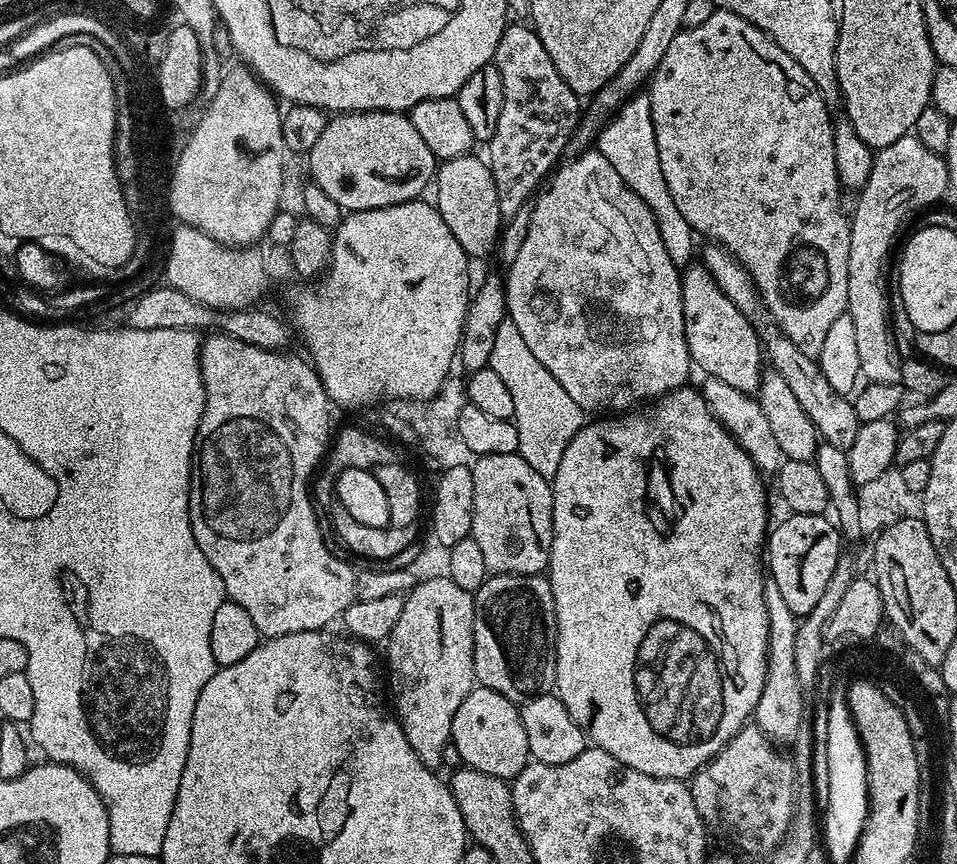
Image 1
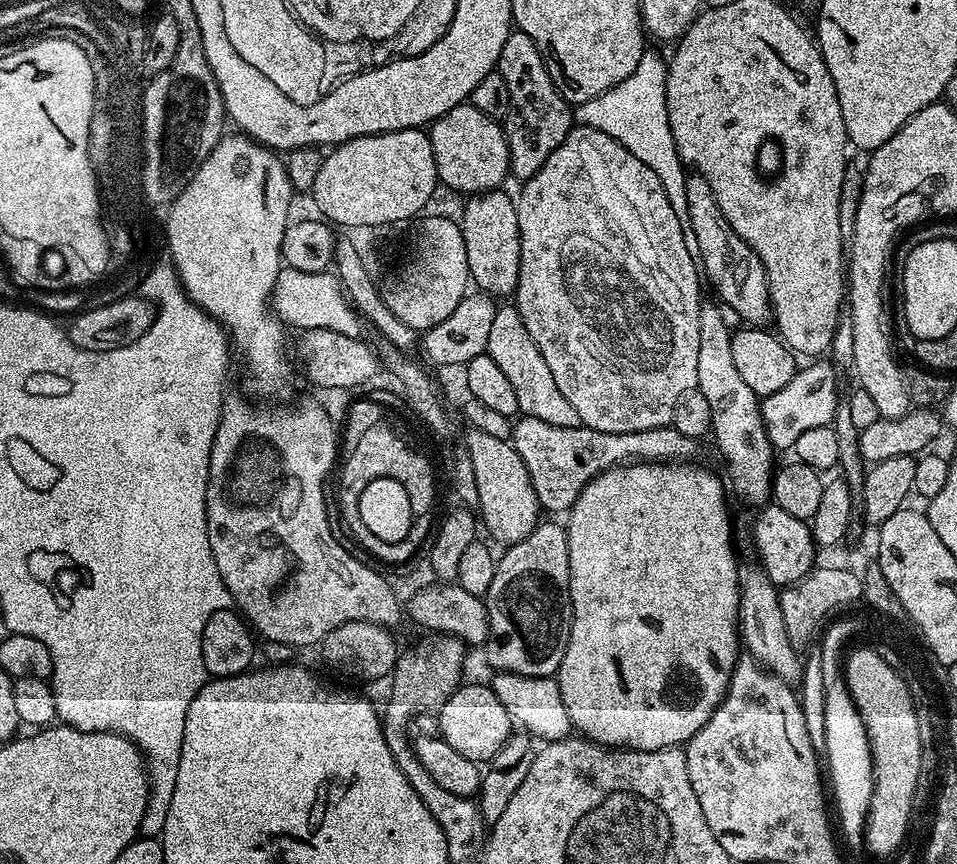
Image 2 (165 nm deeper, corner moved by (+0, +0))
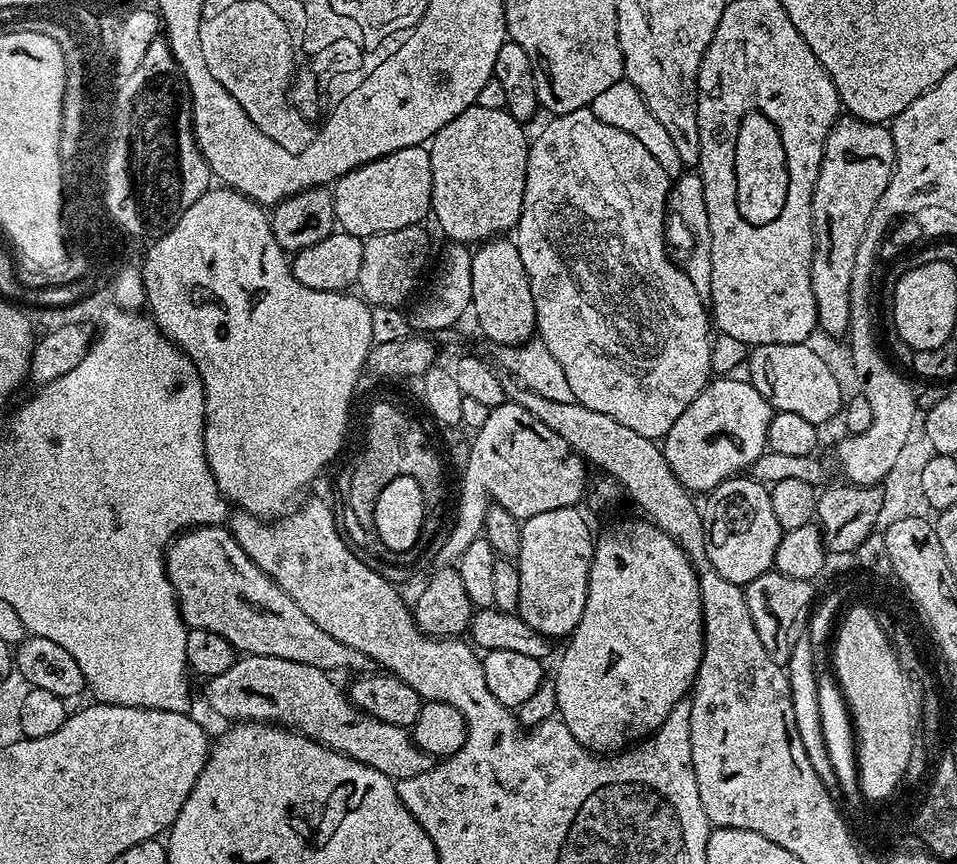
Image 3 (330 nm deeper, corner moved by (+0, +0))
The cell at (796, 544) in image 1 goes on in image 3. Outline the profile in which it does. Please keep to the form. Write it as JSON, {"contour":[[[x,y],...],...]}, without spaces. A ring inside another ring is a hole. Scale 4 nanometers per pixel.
{"contour":[[[744,474],[722,481],[710,493],[712,513],[706,516],[708,557],[715,572],[741,586],[747,586],[776,563],[782,529],[768,494],[763,483]]]}

